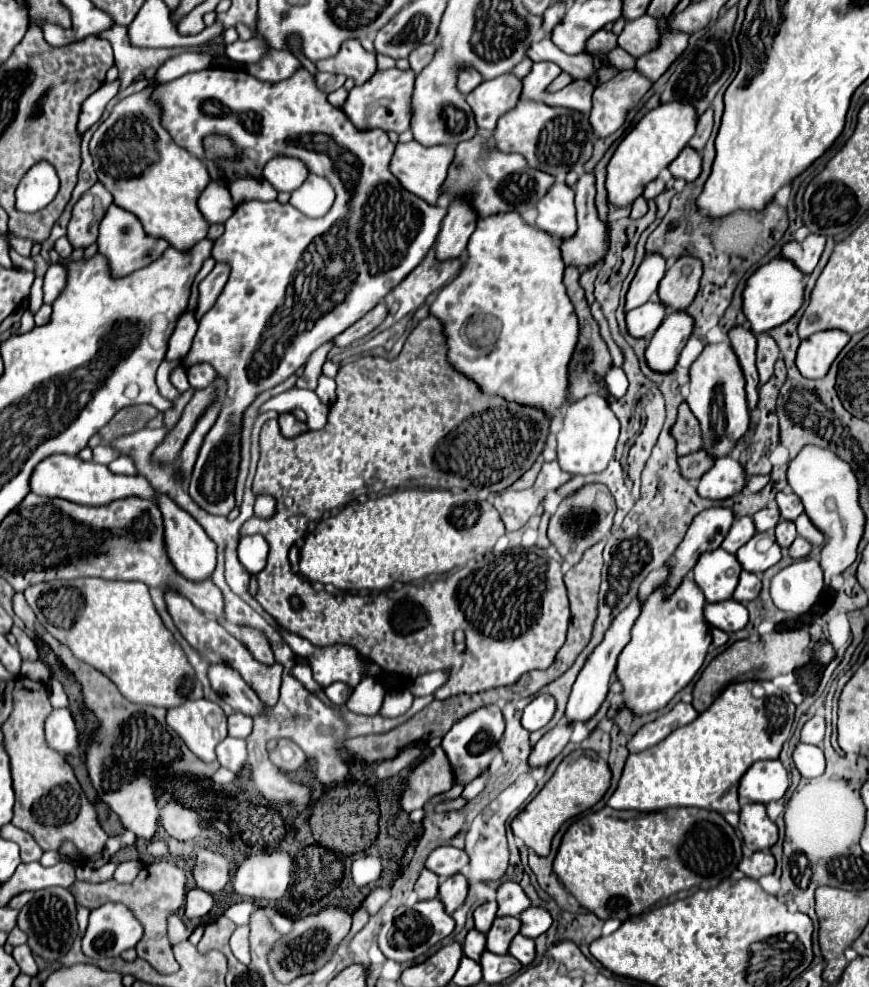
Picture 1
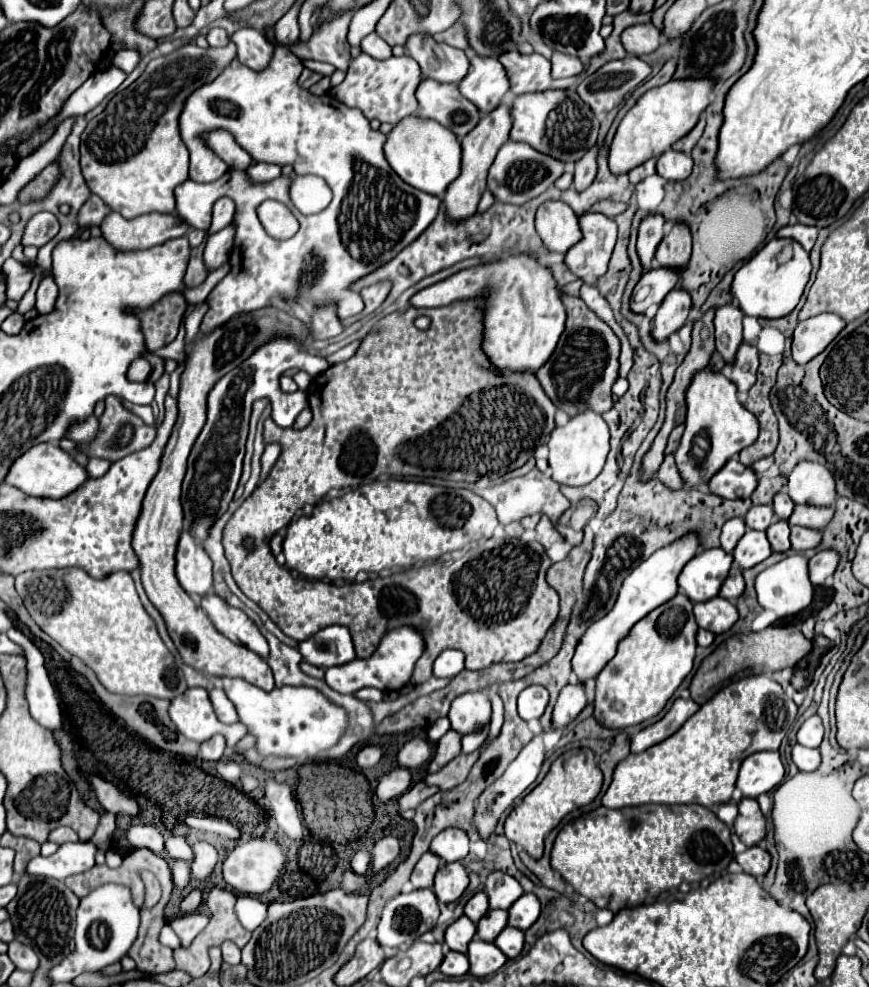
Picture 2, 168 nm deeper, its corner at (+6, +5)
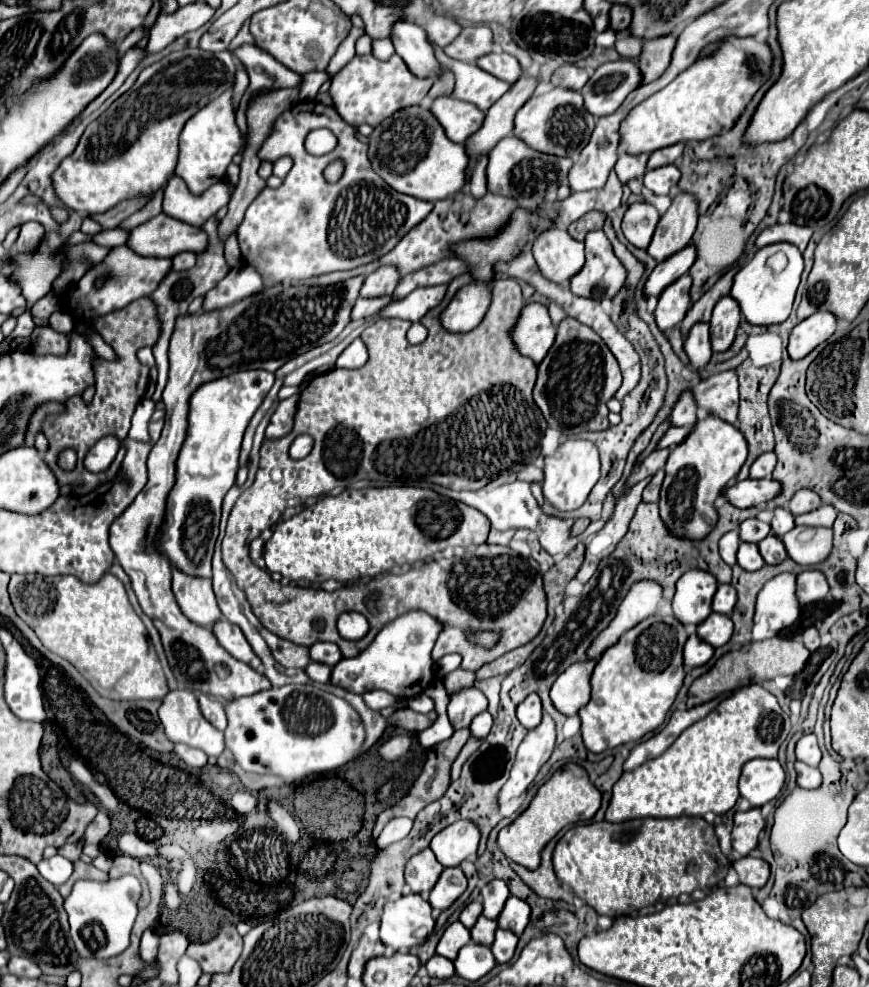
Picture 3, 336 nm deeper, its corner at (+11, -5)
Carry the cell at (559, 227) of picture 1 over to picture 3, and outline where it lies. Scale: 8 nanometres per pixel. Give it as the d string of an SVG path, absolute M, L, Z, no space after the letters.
M549 228L541 232L533 242L533 258L539 272L555 282L569 282L585 264L583 242L573 240L563 228Z

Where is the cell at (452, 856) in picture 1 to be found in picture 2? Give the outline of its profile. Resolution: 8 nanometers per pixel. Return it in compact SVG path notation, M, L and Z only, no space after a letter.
M448 828L446 832L440 832L430 846L430 852L440 858L442 864L460 862L468 854L468 836L462 830Z

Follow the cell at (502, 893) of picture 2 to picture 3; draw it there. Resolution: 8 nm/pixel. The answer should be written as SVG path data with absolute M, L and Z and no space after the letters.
M491 880L481 888L481 900L483 900L483 916L495 920L505 906L505 900L509 898L509 888L503 880Z

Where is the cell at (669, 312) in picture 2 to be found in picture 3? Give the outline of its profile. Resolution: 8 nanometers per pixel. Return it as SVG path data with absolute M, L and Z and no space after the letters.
M683 274L661 292L655 308L655 320L661 330L669 330L673 324L679 324L685 318L685 312L691 306L689 288L691 288L691 276Z

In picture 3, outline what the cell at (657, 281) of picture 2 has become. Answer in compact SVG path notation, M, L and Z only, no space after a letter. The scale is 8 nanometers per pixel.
M689 242L683 250L679 250L677 254L669 256L667 260L659 262L657 268L651 272L647 284L645 284L645 296L659 296L669 282L677 280L681 274L689 272L689 268L693 266L697 256L697 250L693 246L693 242Z

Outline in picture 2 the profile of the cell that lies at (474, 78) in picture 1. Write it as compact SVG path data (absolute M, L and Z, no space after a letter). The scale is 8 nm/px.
M410 36L406 48L420 64L424 78L458 84L468 74L470 60L466 52L448 44L438 44L432 36Z

